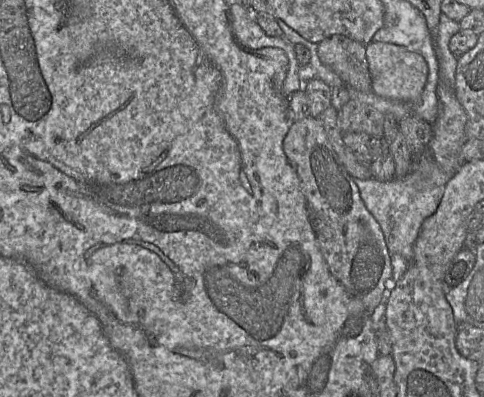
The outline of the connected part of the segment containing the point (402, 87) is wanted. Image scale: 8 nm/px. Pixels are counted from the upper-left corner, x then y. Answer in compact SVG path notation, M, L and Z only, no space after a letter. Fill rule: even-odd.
M370 42L366 45L366 58L372 80L372 92L376 95L399 101L416 101L420 98L429 69L419 53L390 43Z

